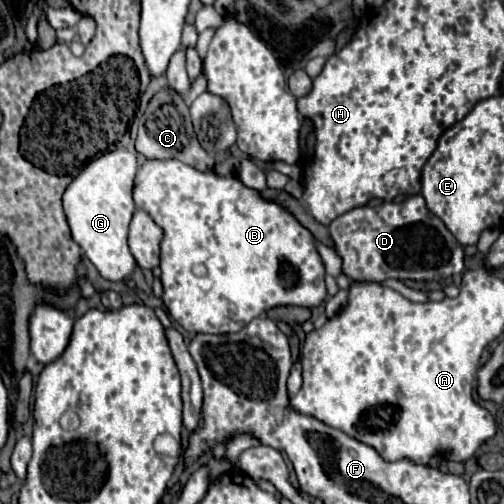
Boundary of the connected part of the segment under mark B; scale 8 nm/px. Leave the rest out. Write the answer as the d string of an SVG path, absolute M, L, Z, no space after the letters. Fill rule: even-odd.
M146 160L146 164L138 170L136 174L136 186L134 186L134 202L136 208L142 208L152 216L152 220L164 230L164 240L162 240L162 252L160 252L160 268L162 268L162 286L164 294L162 300L170 312L170 316L188 332L204 332L204 334L232 334L240 332L250 320L260 316L262 312L276 308L276 306L304 306L304 308L316 308L326 300L326 286L324 286L324 264L314 248L314 236L292 216L288 214L282 206L262 200L258 190L246 188L238 176L216 176L214 172L198 172L190 168L188 164L180 160Z

